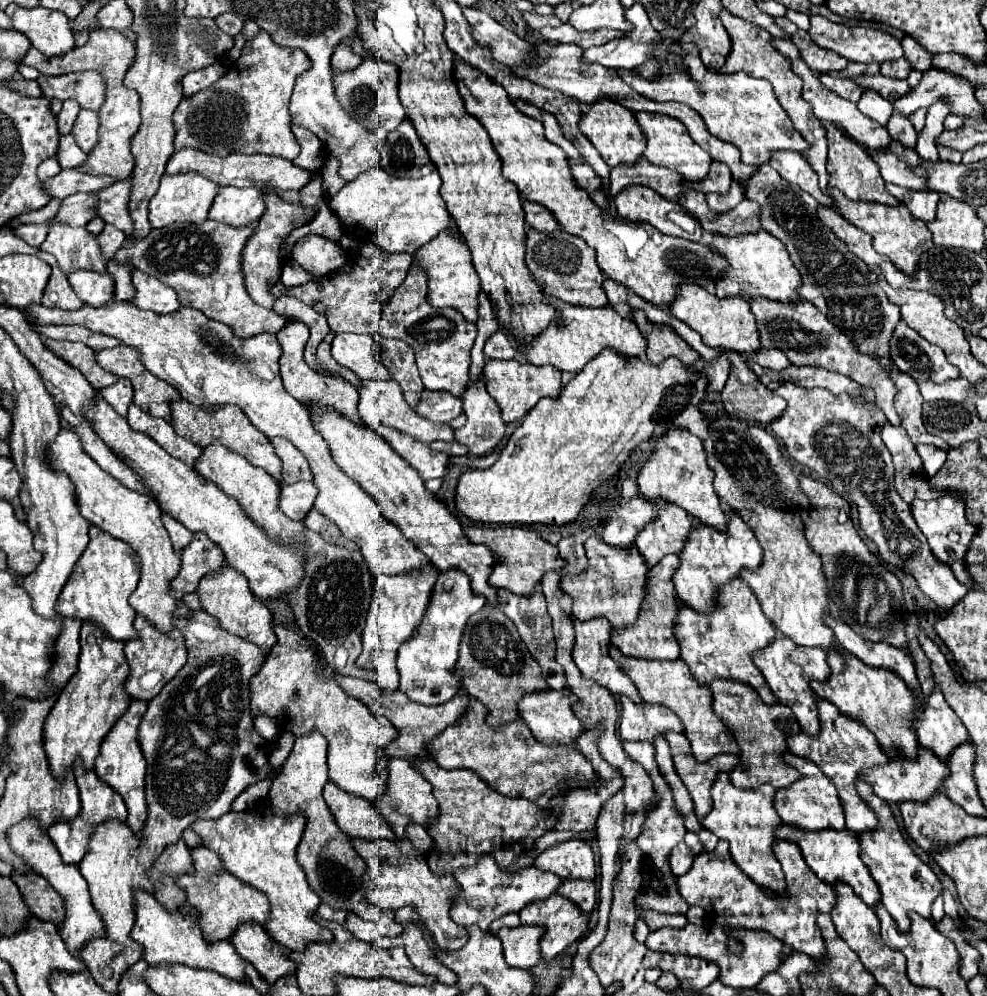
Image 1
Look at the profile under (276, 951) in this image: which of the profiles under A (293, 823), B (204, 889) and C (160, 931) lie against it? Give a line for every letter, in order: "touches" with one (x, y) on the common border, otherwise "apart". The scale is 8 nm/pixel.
A: touches (277, 942)
B: touches (245, 925)
C: touches (237, 951)

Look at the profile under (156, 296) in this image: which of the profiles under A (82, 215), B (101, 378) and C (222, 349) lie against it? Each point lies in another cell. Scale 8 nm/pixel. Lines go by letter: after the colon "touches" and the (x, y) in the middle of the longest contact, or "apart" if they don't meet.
A: apart
B: apart
C: touches (152, 310)

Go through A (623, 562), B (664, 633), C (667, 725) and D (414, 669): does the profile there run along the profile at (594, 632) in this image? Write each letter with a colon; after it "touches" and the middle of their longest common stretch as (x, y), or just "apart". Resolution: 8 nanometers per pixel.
A: touches (597, 617)
B: touches (610, 636)
C: touches (631, 700)
D: apart

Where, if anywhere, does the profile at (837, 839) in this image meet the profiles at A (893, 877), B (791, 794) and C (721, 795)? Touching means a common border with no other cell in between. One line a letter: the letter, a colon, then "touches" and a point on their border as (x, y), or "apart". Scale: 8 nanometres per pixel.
A: touches (868, 870)
B: touches (813, 831)
C: touches (777, 830)

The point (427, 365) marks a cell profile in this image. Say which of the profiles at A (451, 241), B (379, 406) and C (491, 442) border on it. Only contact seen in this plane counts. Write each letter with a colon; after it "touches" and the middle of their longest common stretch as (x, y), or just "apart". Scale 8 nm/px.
A: touches (440, 306)
B: apart
C: touches (465, 389)

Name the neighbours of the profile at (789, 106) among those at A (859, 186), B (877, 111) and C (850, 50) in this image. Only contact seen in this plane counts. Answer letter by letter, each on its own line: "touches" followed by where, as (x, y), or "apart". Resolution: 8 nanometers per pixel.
A: touches (827, 154)
B: apart
C: apart

